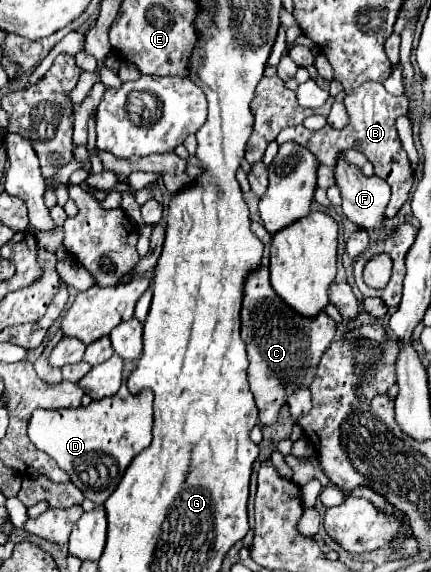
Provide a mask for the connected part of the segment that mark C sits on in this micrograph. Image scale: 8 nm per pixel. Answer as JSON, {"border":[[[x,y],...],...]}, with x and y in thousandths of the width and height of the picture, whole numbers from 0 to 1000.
{"border":[[[599,388],[585,392],[585,406],[613,427],[613,451],[608,469],[594,479],[585,479],[585,486],[575,486],[566,500],[561,594],[575,608],[575,629],[580,629],[575,668],[594,710],[603,717],[603,745],[631,745],[640,741],[650,713],[664,706],[668,692],[677,692],[691,678],[710,678],[729,664],[738,633],[780,587],[780,563],[752,545],[724,556],[701,552],[650,524],[650,517],[636,510],[626,497],[626,476],[622,476],[622,444],[631,413]]]}

